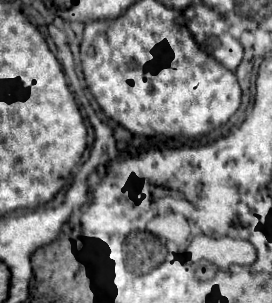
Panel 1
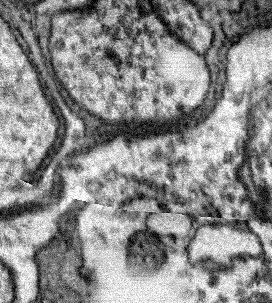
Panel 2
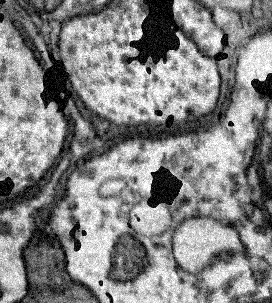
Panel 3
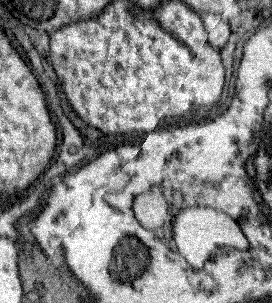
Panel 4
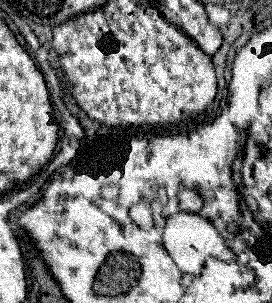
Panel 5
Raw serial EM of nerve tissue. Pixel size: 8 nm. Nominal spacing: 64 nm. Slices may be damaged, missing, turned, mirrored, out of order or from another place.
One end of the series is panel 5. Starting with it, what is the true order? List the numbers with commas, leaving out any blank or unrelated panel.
5, 4, 3, 2, 1

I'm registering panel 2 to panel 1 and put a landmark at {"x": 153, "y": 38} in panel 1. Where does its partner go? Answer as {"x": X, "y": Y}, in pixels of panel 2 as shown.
{"x": 123, "y": 26}

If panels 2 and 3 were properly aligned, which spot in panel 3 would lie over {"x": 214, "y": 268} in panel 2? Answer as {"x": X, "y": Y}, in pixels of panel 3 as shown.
{"x": 200, "y": 264}

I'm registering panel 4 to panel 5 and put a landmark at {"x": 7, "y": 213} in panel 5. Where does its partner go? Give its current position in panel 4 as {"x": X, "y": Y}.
{"x": 1, "y": 221}

